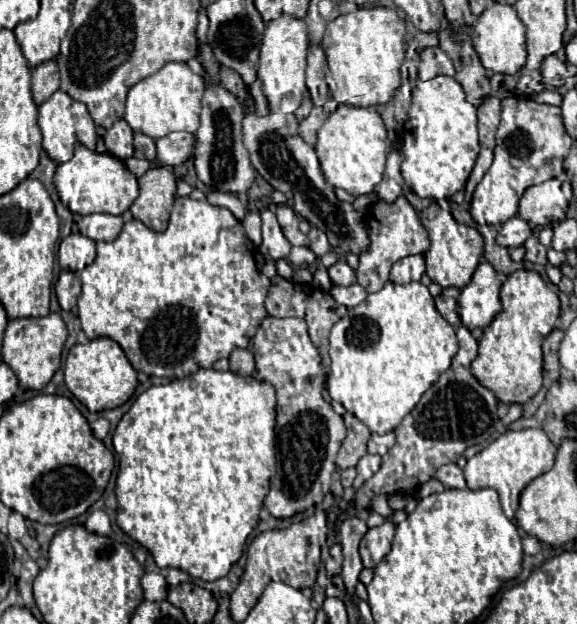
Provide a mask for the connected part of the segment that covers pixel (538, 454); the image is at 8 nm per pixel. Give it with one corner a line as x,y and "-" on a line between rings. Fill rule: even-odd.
525,428
525,430
507,430
499,438
495,438
487,448
477,452
467,460
465,480
471,490
493,488
499,494
503,512
509,520
513,520
515,510
519,506
519,494
523,488
537,476
549,472
553,468
557,448
553,442
541,432
541,428

